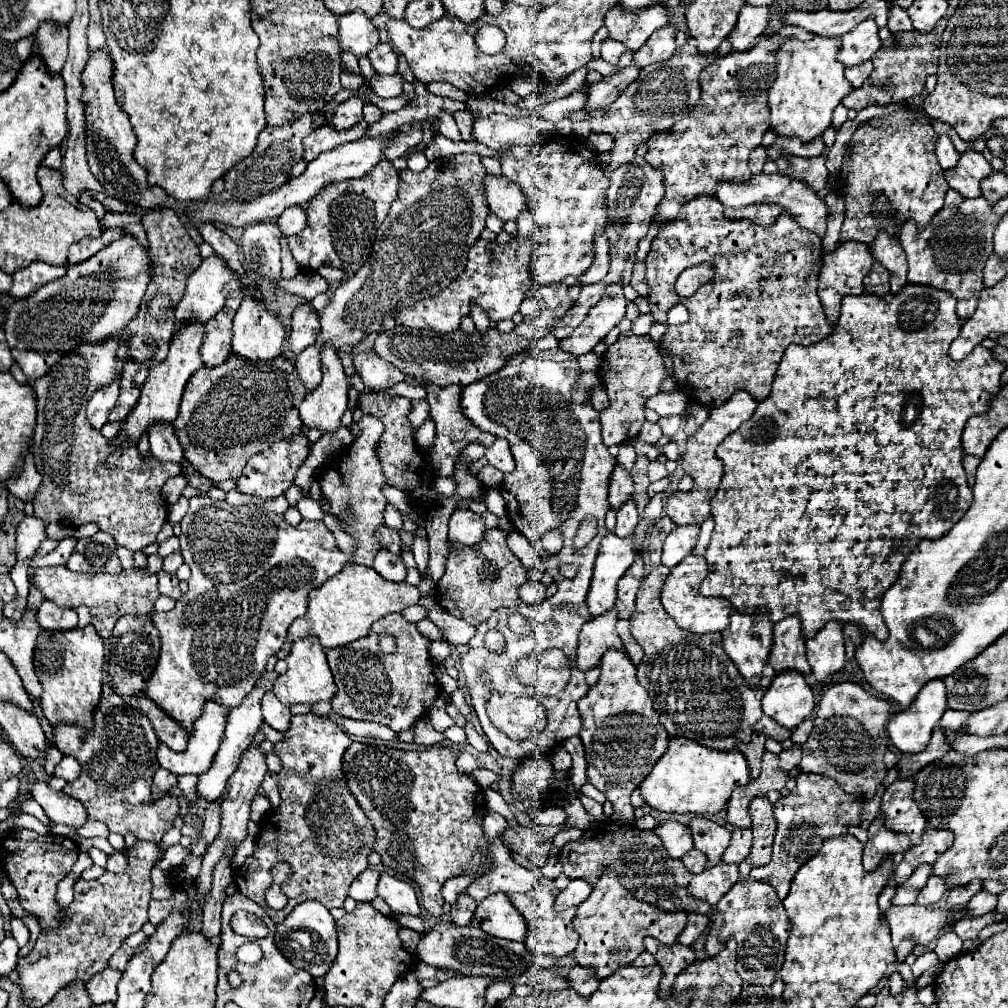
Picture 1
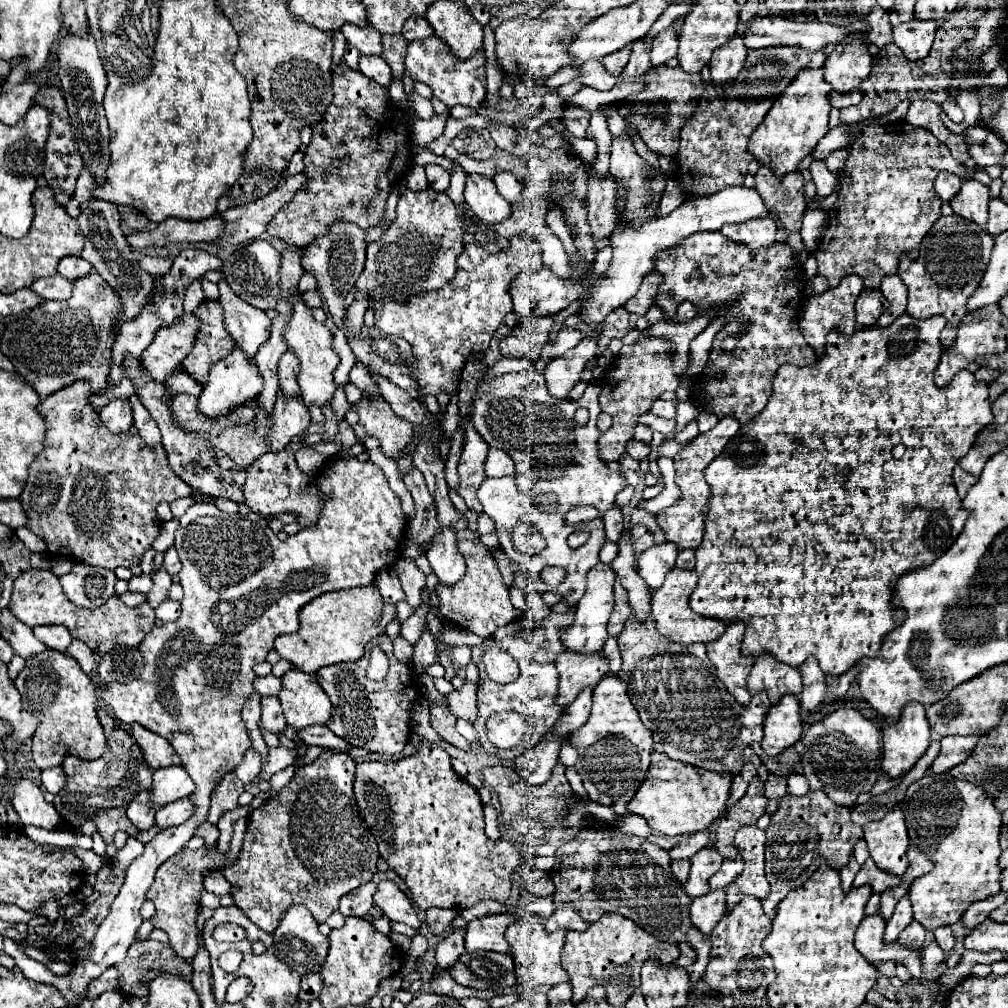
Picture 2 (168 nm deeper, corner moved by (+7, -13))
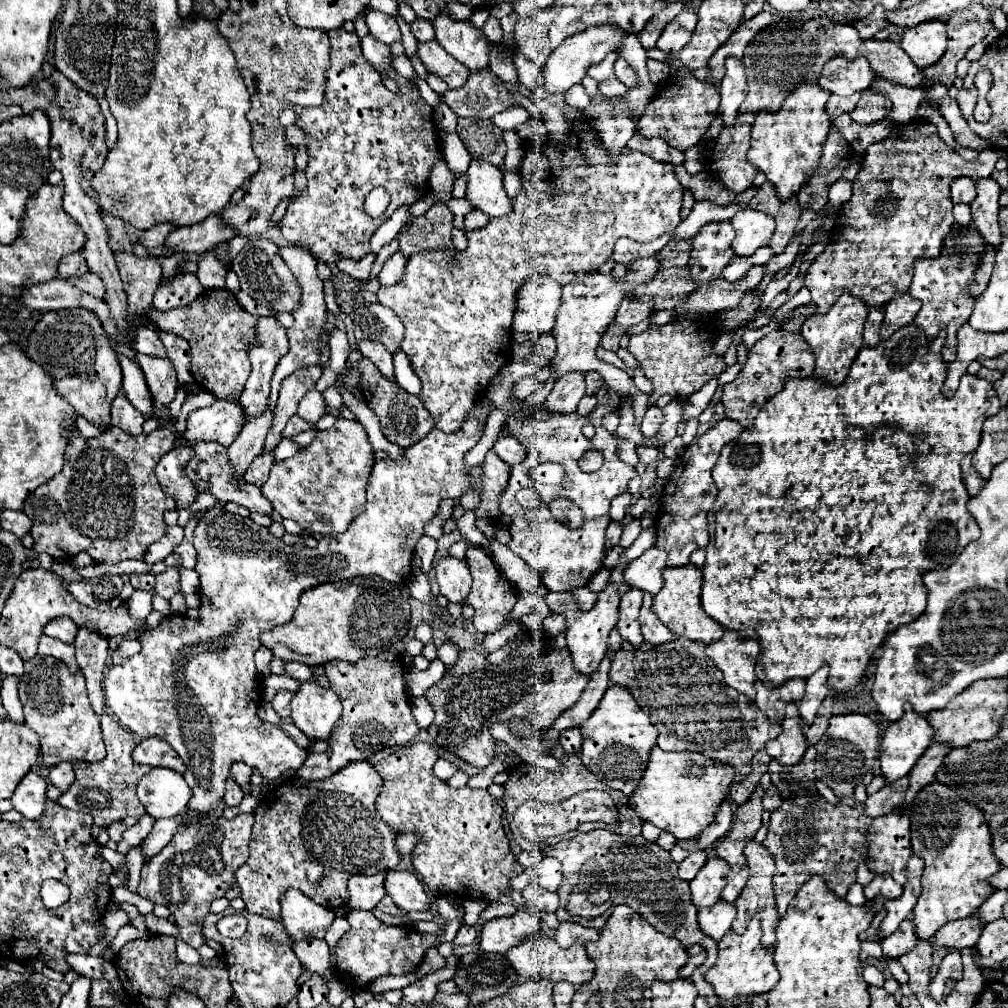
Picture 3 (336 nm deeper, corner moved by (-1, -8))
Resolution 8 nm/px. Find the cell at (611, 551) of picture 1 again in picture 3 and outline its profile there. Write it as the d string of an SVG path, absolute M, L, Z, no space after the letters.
M608 584L608 586L598 594L598 602L596 602L596 606L594 606L590 612L581 611L579 609L570 590L564 590L564 592L548 592L546 602L548 602L548 606L550 606L554 612L558 612L558 614L568 618L566 640L568 640L568 650L570 650L574 668L576 668L576 672L590 676L590 674L598 668L600 660L606 656L606 652L608 652L608 634L610 634L610 630L612 630L612 628L616 626L616 622L618 622L620 596L618 596L616 586Z

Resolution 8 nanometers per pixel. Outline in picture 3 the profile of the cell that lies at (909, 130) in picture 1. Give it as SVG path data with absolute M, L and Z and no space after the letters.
M912 122L902 130L894 130L890 138L868 146L864 164L858 172L858 178L852 188L852 198L840 208L836 218L836 228L830 232L830 240L826 250L810 264L806 274L806 288L812 294L812 302L818 306L820 314L826 314L840 294L852 294L864 300L866 306L884 306L894 296L908 292L912 282L912 264L918 258L936 258L940 256L942 242L946 234L954 226L952 218L952 200L950 200L950 184L954 178L968 176L972 180L990 178L994 172L994 164L998 154L992 148L980 152L980 156L972 162L962 160L954 148L950 148L940 138L935 125Z

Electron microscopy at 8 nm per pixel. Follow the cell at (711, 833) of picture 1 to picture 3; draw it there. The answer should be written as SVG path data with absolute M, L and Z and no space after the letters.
M712 856L704 864L704 868L696 874L696 878L690 882L692 904L696 908L702 908L702 906L714 906L716 902L720 902L728 872L730 872L730 866L724 860Z

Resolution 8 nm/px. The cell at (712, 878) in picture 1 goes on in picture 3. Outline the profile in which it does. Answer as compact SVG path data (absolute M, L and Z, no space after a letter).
M718 902L716 906L698 910L698 926L712 940L720 940L726 932L730 932L734 918L736 918L736 908L726 902Z

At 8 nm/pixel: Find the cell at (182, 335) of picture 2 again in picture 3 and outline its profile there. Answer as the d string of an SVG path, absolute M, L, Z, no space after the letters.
M136 354L136 362L146 376L146 384L152 394L154 408L156 410L166 408L174 400L176 386L178 386L174 366L170 364L168 358L146 356L146 354Z

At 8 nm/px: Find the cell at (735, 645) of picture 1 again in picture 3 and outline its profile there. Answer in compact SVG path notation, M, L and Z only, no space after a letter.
M726 630L724 636L708 644L704 652L714 662L714 666L722 670L724 682L730 688L750 698L756 696L754 666L760 654L760 646L756 640L742 640L734 630Z

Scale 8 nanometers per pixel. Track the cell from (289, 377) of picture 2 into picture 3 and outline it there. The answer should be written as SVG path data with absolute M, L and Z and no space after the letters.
M317 365L304 368L304 370L296 370L294 374L290 374L288 378L284 378L282 388L280 388L280 398L278 398L276 410L274 410L276 418L272 422L272 430L266 436L264 450L272 452L280 444L282 430L284 430L286 422L296 414L296 408L298 408L300 398L308 390L314 388L314 384L318 382L320 374L322 374L322 368Z

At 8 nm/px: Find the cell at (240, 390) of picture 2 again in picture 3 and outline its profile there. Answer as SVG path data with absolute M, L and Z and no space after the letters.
M216 400L208 408L194 410L186 420L184 440L188 444L196 442L218 442L230 446L244 426L244 414L240 402L236 400Z

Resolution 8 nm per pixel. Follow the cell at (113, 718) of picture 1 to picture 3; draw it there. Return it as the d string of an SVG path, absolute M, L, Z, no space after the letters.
M110 714L100 716L102 722L102 736L106 744L106 758L98 764L88 764L88 762L76 762L76 780L74 784L58 798L58 804L68 808L68 810L80 810L88 812L94 818L94 824L100 828L110 826L112 822L124 820L126 816L142 816L146 810L140 804L136 796L136 786L140 778L150 770L150 766L136 764L132 760L132 750L136 746L136 738L132 732L124 730Z

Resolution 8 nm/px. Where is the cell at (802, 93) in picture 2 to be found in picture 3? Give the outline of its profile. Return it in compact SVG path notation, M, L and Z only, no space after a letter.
M802 84L798 90L788 94L778 112L758 112L752 124L752 146L748 150L748 160L776 188L776 196L782 202L796 196L818 168L822 146L832 124L824 108L828 98L828 92L818 84Z

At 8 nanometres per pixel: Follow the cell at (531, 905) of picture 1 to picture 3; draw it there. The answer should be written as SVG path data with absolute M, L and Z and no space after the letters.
M544 932L534 934L534 936L526 938L520 946L510 948L506 952L506 958L510 960L516 974L522 976L522 978L546 978L546 980L552 980L552 982L566 980L570 984L580 986L580 984L592 980L592 976L594 976L594 962L586 956L586 950L584 950L582 944L576 944L576 946L564 950L556 944L556 940L548 938Z

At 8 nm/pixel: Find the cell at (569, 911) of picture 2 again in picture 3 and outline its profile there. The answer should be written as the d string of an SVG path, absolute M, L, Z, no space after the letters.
M562 922L560 928L556 930L554 940L556 940L560 946L568 948L568 946L572 946L572 944L576 944L576 942L578 942L578 944L596 942L598 936L600 936L600 934L598 934L596 930L592 930L592 928L584 928L584 926L580 926L580 924L576 924L576 922Z

